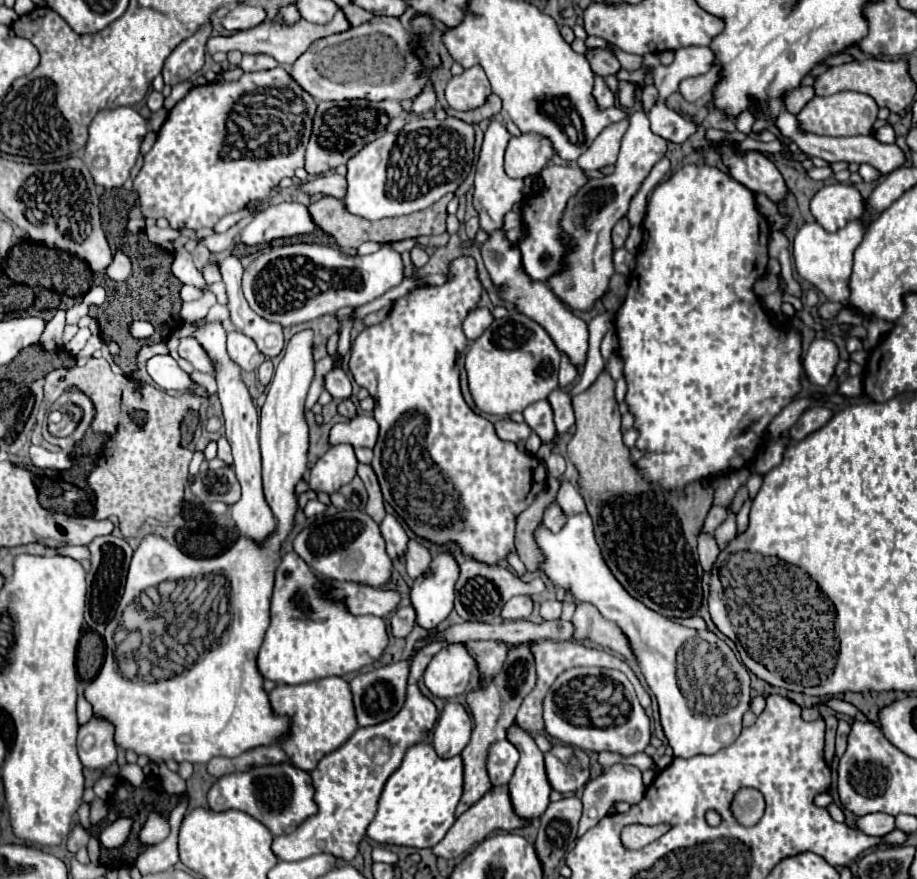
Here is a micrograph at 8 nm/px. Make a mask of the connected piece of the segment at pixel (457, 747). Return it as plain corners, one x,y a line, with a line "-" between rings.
446,704
440,714
440,720
436,722
432,746
440,758
458,756
470,742
470,732
472,732
472,720
464,710
464,706

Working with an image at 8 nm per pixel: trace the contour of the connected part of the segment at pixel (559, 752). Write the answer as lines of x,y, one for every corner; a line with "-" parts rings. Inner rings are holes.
554,744
552,750
544,754
544,762
548,782
560,794
576,792
590,780
590,764
584,750

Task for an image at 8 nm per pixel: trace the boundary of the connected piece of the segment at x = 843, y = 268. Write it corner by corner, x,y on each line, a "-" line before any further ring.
862,218
848,222
842,230
830,234
826,232
820,224
812,222
812,224
804,224
796,238
794,238
794,246
792,246
792,254
794,254
794,266
796,272
810,282
812,286
816,286
818,290
822,290
822,294
830,300
830,302
840,302
844,306
848,306
848,298
850,298
850,274
852,274
852,254
858,248
858,244
862,242
866,232
866,222

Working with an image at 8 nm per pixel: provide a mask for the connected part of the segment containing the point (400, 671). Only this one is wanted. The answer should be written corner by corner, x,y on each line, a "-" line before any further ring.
412,654
406,660
400,660
396,664
388,664
382,668
376,668
366,674
358,674
350,682
350,690
354,694
354,706
356,706
356,718
360,726
372,726
380,724
388,718
392,718
406,700
406,682
408,682
408,668
412,662

